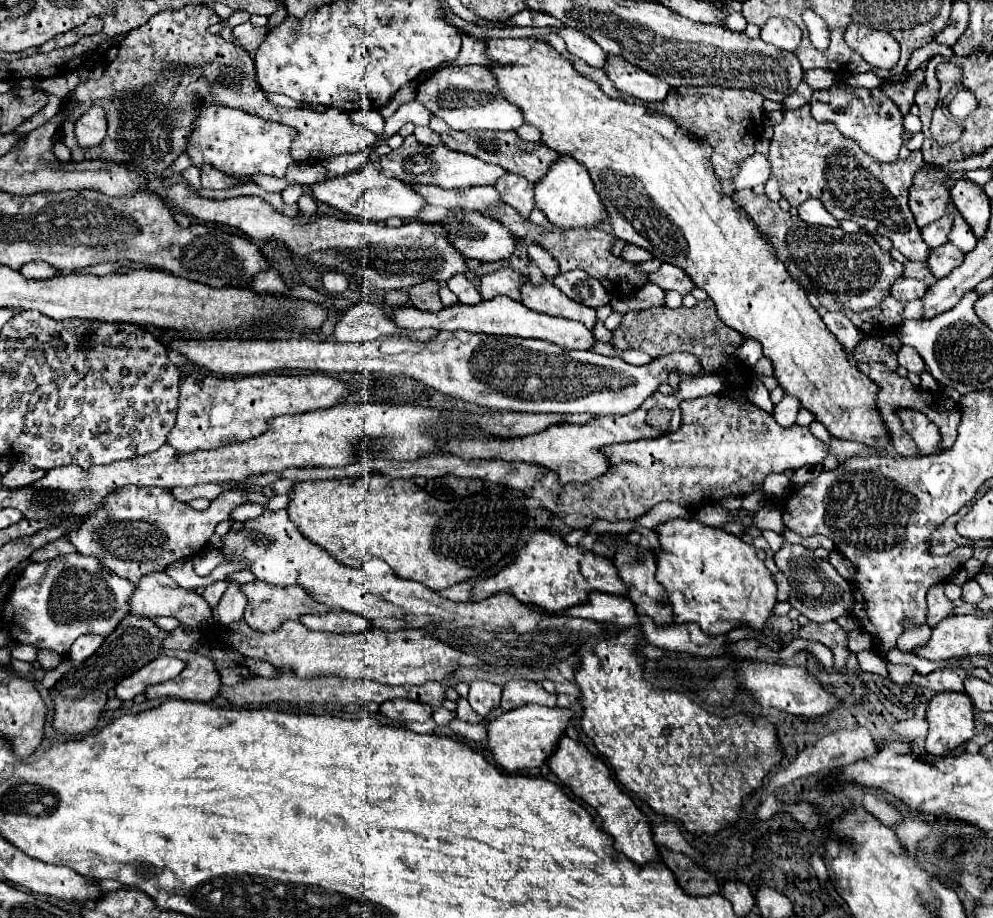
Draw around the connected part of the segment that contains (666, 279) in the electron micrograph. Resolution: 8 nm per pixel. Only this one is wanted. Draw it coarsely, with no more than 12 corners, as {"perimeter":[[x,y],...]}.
{"perimeter":[[662,263],[648,275],[664,291],[686,295],[692,279],[680,267]]}

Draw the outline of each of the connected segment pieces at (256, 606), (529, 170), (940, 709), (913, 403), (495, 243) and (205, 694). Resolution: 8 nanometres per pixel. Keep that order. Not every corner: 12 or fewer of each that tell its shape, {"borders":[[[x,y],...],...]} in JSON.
{"borders":[[[244,583],[244,619],[274,633],[284,621],[330,609],[300,587]],[[432,117],[452,151],[536,183],[558,157],[514,131],[452,131]],[[968,693],[928,701],[926,749],[946,755],[974,737]],[[856,363],[880,387],[880,411],[894,449],[916,457],[896,409],[916,409],[940,427],[942,451],[954,443],[958,407],[882,363]],[[450,211],[440,225],[470,259],[512,255],[514,235],[496,219]],[[163,649],[186,667],[176,679],[152,685],[150,699],[178,697],[210,703],[222,681],[210,657]]]}

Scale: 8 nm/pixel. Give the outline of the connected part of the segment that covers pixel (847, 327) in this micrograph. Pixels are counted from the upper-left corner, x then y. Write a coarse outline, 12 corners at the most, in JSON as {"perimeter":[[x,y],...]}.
{"perimeter":[[844,313],[822,315],[844,349],[854,349],[862,333]]}

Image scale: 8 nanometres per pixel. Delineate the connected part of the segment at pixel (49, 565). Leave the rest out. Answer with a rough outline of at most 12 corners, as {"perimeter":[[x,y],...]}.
{"perimeter":[[96,557],[28,563],[2,623],[68,655],[110,635],[134,583]]}

